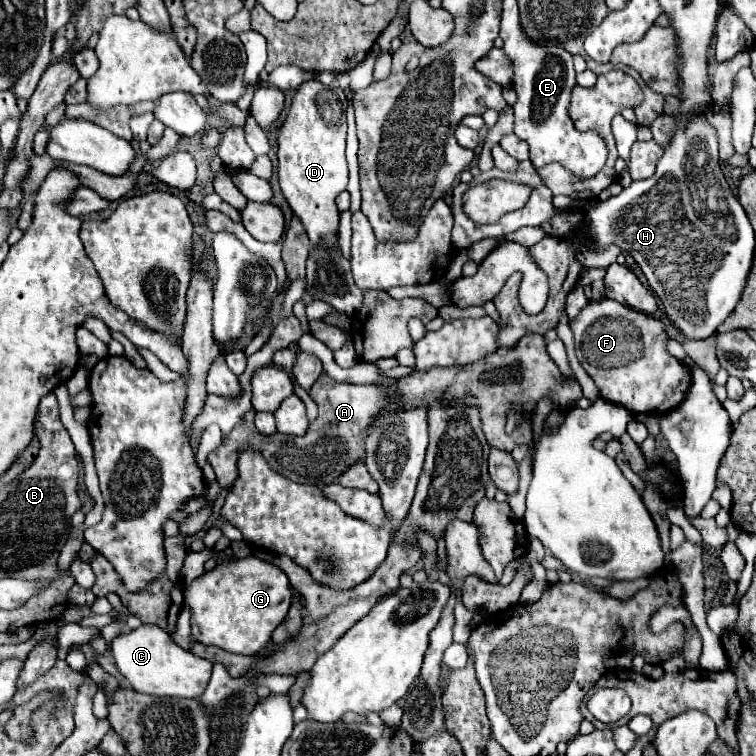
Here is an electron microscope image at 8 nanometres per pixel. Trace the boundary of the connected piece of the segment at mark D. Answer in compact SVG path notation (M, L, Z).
M317 80L303 82L293 96L289 114L279 128L279 186L291 210L305 226L311 246L337 248L339 242L339 208L335 198L347 186L345 162L345 122L347 122L347 94L341 88L327 88Z

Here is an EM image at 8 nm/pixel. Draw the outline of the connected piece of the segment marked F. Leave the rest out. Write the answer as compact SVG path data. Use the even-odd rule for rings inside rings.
M615 300L589 302L575 320L571 320L571 330L575 334L575 350L581 366L595 380L603 400L625 406L629 412L669 412L681 404L689 386L689 368L667 354L665 340L667 334L663 324L651 314L637 312ZM643 340L643 350L639 348ZM625 358L635 358L625 364Z

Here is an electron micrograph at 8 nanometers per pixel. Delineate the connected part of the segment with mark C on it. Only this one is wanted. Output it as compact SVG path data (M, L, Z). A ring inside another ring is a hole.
M141 624L137 630L119 634L111 640L111 654L115 658L117 670L127 678L133 690L153 696L175 696L175 698L199 698L211 678L213 664L199 658L179 644L155 624Z

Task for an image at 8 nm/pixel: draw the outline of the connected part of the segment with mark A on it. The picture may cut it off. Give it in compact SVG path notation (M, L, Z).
M321 374L309 394L319 406L319 416L303 436L279 438L279 432L265 436L255 430L255 424L245 422L223 438L223 444L207 458L217 474L217 484L221 488L229 488L237 480L237 458L241 456L243 450L261 452L263 458L269 462L269 466L273 466L279 474L285 474L285 478L293 482L313 484L319 488L325 484L337 482L341 470L365 458L363 432L373 422L373 418L387 408L385 392L377 386L339 384L331 380L327 374Z

